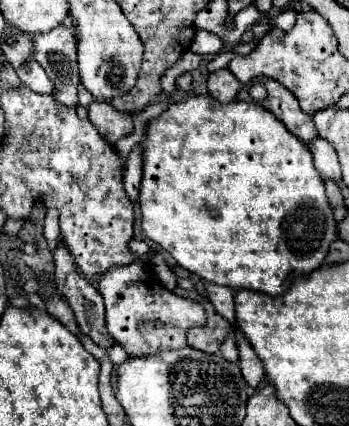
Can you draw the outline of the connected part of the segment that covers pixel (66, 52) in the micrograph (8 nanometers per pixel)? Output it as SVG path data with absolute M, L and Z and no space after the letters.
M56 27L34 35L34 57L54 81L54 101L66 109L76 109L80 85L76 31L72 27Z

